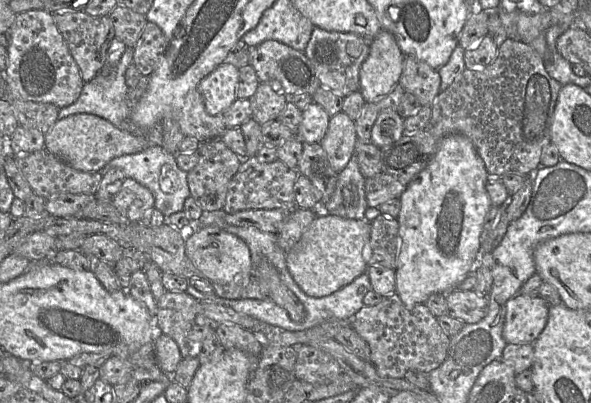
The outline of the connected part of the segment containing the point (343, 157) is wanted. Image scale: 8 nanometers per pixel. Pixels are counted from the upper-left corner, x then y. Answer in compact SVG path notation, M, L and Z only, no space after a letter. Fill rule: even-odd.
M343 111L330 118L329 126L320 144L332 169L338 174L347 166L357 141L355 121Z

